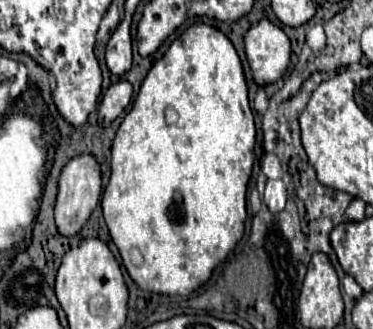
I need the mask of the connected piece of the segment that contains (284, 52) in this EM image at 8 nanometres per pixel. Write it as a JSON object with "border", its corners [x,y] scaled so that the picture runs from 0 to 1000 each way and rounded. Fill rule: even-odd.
{"border":[[[702,55],[660,97],[654,134],[681,249],[692,261],[735,255],[761,231],[777,195],[777,122],[745,79],[718,55]]]}

